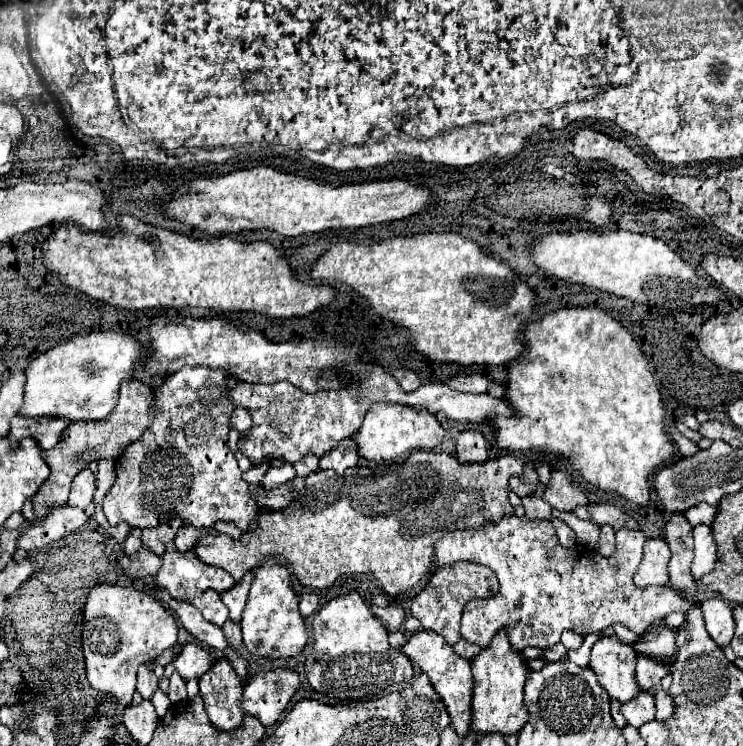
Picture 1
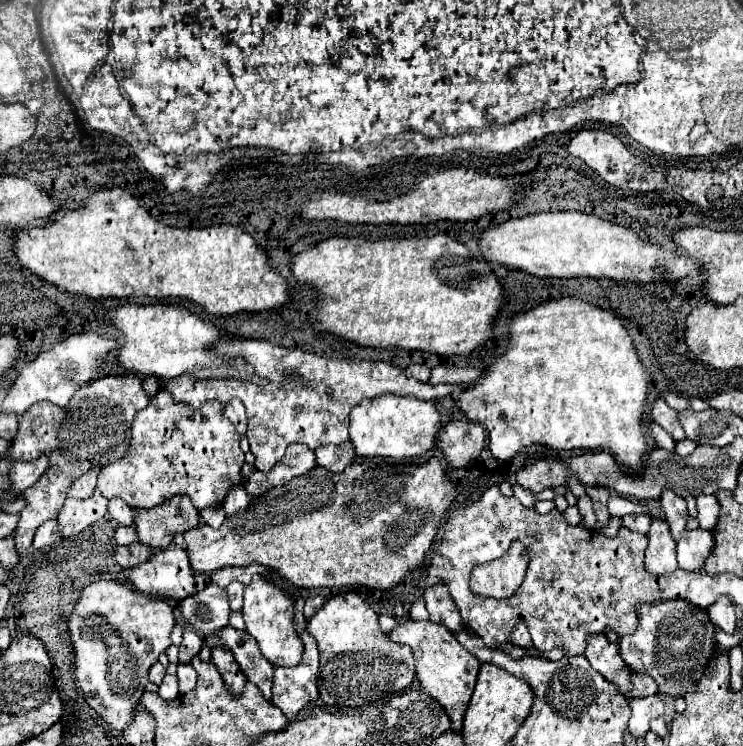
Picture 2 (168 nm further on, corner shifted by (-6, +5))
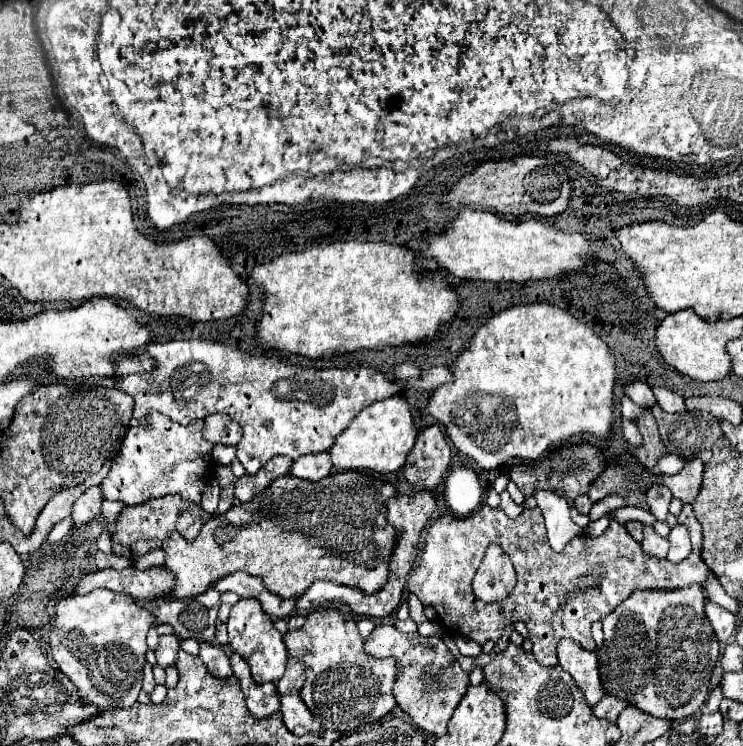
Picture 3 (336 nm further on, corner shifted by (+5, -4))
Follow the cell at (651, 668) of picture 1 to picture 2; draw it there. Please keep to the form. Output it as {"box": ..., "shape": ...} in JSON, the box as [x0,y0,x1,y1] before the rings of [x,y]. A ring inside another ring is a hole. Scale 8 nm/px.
{"box":[627,674,657,698],"shape":[[[631,674],[631,684],[633,684],[633,690],[627,694],[627,698],[645,698],[645,696],[657,694],[657,684],[647,674],[641,674],[641,676]]]}

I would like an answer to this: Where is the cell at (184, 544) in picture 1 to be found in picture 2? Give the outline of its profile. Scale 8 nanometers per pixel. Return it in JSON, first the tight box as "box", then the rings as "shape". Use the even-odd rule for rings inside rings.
{"box":[201,506,225,528],"shape":[[[209,506],[201,510],[201,524],[209,524],[213,528],[219,528],[225,520],[225,510],[223,506]]]}

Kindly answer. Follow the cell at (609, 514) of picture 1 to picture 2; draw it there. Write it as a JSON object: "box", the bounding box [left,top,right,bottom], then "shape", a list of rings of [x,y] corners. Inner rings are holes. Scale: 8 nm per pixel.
{"box":[623,514,651,534],"shape":[[[627,514],[627,516],[623,518],[623,526],[627,526],[629,530],[647,534],[647,532],[649,532],[649,526],[651,526],[651,518],[645,516],[645,514],[641,514],[641,516],[637,516],[637,514]]]}

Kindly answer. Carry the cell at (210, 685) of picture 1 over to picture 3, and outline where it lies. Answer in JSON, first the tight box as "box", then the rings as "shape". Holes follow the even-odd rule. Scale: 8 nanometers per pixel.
{"box":[200,643,232,679],"shape":[[[204,643],[200,645],[200,659],[204,661],[204,665],[208,667],[210,675],[216,677],[216,679],[226,679],[232,675],[232,669],[230,669],[230,661],[228,661],[228,655],[216,647],[216,645],[210,645],[210,643]]]}

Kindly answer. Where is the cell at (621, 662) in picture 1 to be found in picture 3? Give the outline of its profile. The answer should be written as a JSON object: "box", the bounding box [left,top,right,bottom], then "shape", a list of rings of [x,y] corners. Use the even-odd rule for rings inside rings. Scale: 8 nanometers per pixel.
{"box":[558,639,604,707],"shape":[[[564,639],[558,645],[558,665],[576,679],[576,685],[584,691],[590,707],[594,707],[604,697],[596,653],[582,649],[576,641]]]}

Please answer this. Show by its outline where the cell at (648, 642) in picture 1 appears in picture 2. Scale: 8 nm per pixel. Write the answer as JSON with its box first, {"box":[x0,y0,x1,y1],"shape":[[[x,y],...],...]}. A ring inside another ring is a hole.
{"box":[619,600,719,698],"shape":[[[655,600],[655,604],[639,604],[637,630],[619,638],[619,652],[631,672],[649,674],[657,682],[661,694],[681,698],[687,692],[695,692],[705,670],[711,666],[715,652],[719,652],[719,646],[715,640],[715,624],[707,616],[705,608],[695,608],[695,604],[687,604],[683,600]]]}

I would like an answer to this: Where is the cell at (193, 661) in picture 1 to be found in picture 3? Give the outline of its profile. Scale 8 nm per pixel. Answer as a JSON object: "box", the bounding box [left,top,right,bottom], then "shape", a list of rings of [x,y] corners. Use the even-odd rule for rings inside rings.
{"box":[156,635,180,669],"shape":[[[164,635],[160,637],[160,645],[156,649],[156,661],[160,667],[168,669],[176,665],[176,657],[178,657],[178,649],[180,649],[180,639],[176,635]]]}

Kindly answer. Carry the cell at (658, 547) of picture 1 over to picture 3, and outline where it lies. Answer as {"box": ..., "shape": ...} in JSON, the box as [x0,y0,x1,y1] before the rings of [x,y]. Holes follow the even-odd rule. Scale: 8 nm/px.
{"box":[642,525,668,559],"shape":[[[650,525],[644,527],[644,539],[642,539],[642,551],[648,555],[648,557],[656,557],[656,559],[666,559],[668,555],[668,539],[660,537]]]}

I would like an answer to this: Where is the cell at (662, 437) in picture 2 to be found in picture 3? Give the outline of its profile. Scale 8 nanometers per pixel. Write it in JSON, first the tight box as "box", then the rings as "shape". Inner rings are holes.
{"box":[621,418,642,447],"shape":[[[622,418],[621,431],[626,442],[638,447],[642,445],[642,436],[638,431],[636,424],[628,419]]]}

